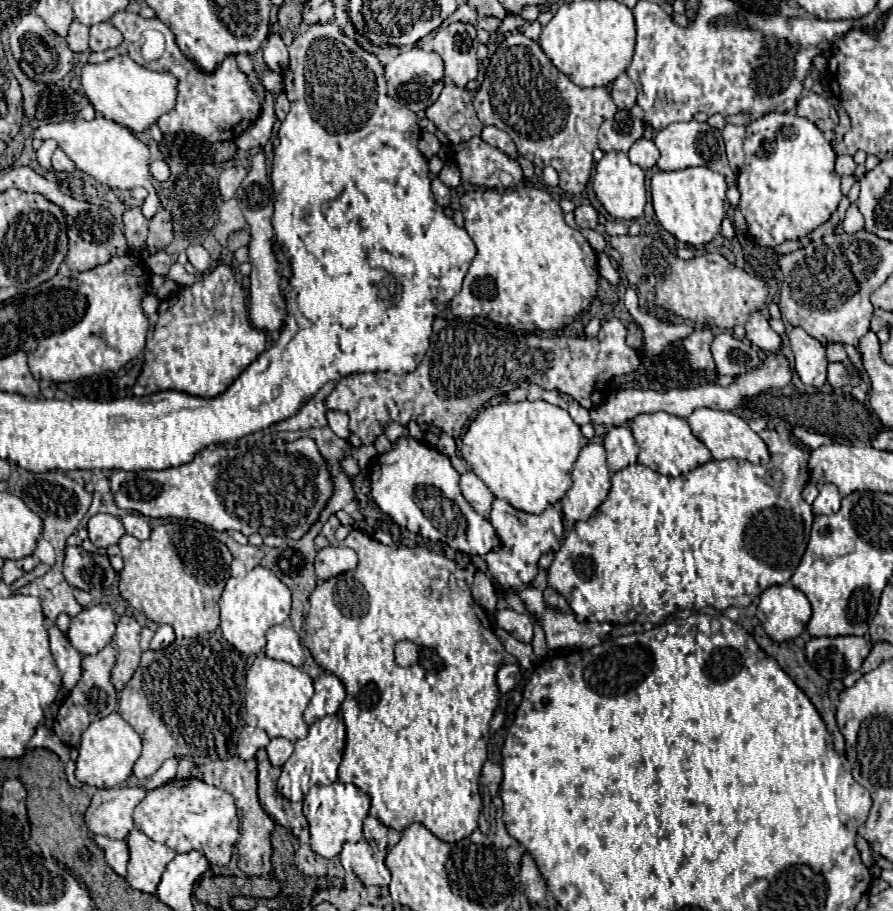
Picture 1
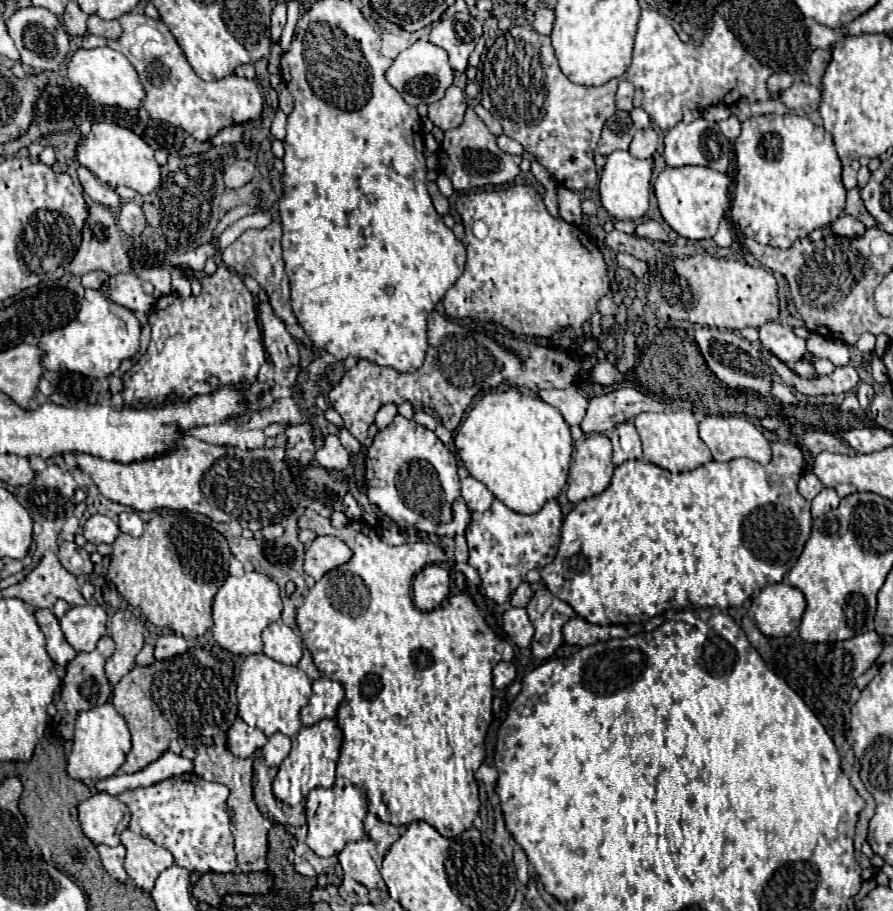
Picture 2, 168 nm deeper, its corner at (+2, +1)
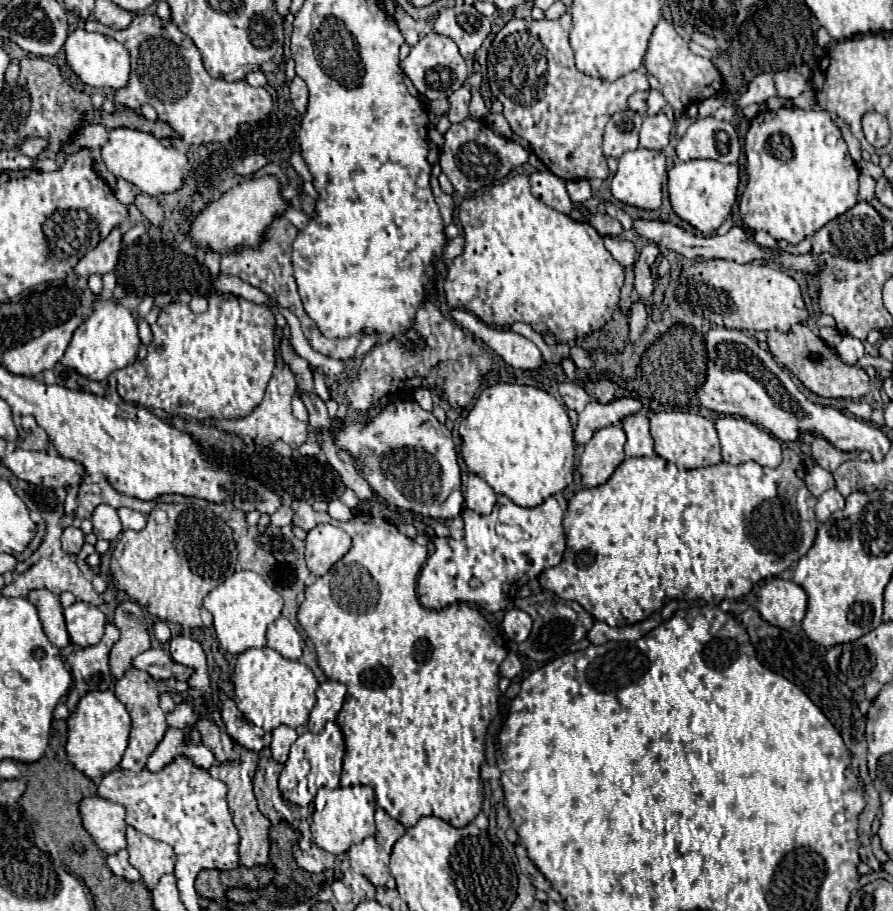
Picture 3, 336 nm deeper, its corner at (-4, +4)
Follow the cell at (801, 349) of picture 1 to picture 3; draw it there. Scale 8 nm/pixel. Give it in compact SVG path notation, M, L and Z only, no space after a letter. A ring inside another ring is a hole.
M842 336L840 344L834 348L834 352L840 356L840 360L848 366L854 366L864 356L864 344L852 336Z

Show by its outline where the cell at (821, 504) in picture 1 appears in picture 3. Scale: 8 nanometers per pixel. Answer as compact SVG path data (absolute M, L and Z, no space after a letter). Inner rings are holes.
M830 488L822 496L818 496L818 504L816 504L818 522L824 522L832 512L836 512L840 508L844 508L844 496L836 488Z

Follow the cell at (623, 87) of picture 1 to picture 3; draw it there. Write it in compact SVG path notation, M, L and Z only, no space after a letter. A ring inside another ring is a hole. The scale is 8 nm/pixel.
M634 92L630 98L628 98L628 106L634 110L634 112L640 112L642 116L646 114L646 98L648 98L648 92Z

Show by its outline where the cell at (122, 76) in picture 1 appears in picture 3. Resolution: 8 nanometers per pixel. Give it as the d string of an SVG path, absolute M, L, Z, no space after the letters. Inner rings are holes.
M74 30L66 44L64 44L64 50L66 50L66 60L70 64L70 68L74 68L76 76L88 84L88 86L94 86L94 88L112 88L112 90L120 90L124 86L128 86L130 82L130 56L128 56L128 50L112 40L110 36L104 36L104 34L98 34L98 32L86 32L86 30Z

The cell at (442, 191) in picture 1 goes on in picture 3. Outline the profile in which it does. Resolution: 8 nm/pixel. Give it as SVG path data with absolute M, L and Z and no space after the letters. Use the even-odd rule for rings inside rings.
M430 178L430 186L432 186L432 192L436 196L436 202L440 206L440 212L442 212L442 220L444 224L450 224L452 222L452 210L454 210L454 202L452 202L452 196L444 194L442 188L438 186L438 178Z

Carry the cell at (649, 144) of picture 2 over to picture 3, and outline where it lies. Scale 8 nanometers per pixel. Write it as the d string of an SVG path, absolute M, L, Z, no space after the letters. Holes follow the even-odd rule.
M664 112L658 116L646 116L642 130L640 130L640 146L650 148L650 150L662 150L670 142L674 122L666 118Z

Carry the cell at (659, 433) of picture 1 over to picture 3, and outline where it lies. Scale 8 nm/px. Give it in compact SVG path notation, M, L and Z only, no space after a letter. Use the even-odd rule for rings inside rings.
M656 412L650 416L650 434L654 440L654 450L664 460L676 464L678 468L704 468L722 462L720 442L716 436L714 422L692 412Z

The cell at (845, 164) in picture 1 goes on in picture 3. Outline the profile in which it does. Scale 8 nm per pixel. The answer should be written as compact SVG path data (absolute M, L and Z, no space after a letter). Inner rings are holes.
M860 174L860 196L864 200L870 200L874 196L874 186L876 186L876 182L870 176Z

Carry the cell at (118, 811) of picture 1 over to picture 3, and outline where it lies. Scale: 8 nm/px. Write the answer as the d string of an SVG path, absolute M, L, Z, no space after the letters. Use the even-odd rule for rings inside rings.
M88 796L80 802L80 816L86 832L106 854L126 848L126 810L100 796Z

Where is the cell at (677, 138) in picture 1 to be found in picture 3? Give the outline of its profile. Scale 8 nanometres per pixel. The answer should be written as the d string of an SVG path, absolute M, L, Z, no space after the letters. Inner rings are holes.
M712 116L696 120L682 140L676 144L678 160L710 158L722 164L736 164L740 156L740 142L734 126Z

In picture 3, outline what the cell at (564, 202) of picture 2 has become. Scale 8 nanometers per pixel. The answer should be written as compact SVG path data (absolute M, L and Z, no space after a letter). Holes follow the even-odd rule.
M544 170L544 172L530 174L530 184L532 184L532 194L540 198L544 204L552 206L554 210L562 214L570 214L574 210L574 204L566 190L566 182L554 176L552 172Z

